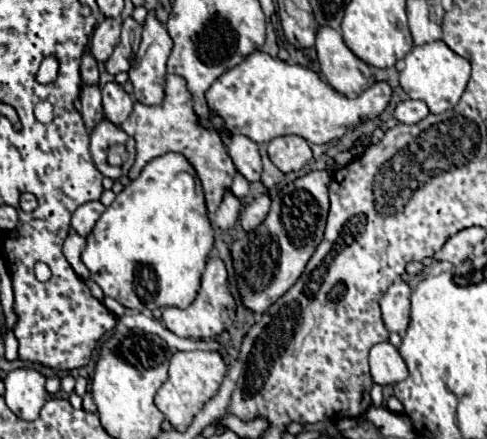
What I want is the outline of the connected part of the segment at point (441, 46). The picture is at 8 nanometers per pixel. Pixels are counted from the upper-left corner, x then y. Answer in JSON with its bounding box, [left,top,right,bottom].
[399,41,471,113]

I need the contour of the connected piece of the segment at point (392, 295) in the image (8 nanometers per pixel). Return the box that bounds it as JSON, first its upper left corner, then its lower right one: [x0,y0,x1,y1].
[381,279,411,335]

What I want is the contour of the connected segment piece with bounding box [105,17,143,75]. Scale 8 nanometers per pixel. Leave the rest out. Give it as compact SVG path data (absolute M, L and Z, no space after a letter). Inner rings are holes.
M129 17L122 23L121 41L115 47L113 55L107 59L105 67L111 75L117 75L119 71L129 71L131 63L133 63L133 49L131 49L131 33L134 30L137 33L142 33L142 26L139 25L133 18ZM133 30L133 31L131 31Z

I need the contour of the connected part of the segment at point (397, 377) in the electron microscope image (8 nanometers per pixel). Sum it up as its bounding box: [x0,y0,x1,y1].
[369,341,409,385]

